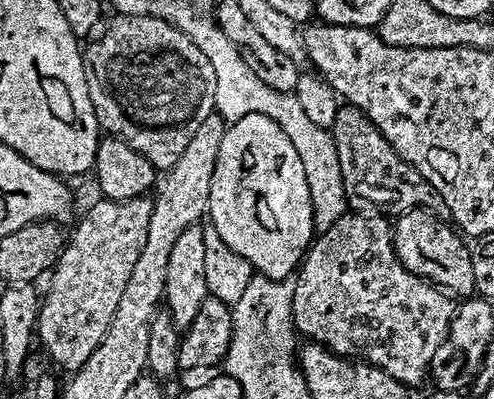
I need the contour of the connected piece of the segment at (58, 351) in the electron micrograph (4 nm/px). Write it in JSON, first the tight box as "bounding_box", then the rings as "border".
{"bounding_box":[36,196,153,371],"border":[[[149,196],[133,197],[127,201],[98,202],[83,215],[69,234],[58,262],[49,274],[50,286],[40,301],[36,328],[36,341],[44,350],[46,357],[62,369],[76,371],[100,347],[100,339],[104,339],[104,331],[112,323],[116,315],[116,307],[120,304],[120,294],[128,284],[128,275],[132,275],[132,267],[136,267],[136,259],[140,259],[140,251],[144,247],[144,239],[148,237],[148,219],[152,219],[153,200]]]}

